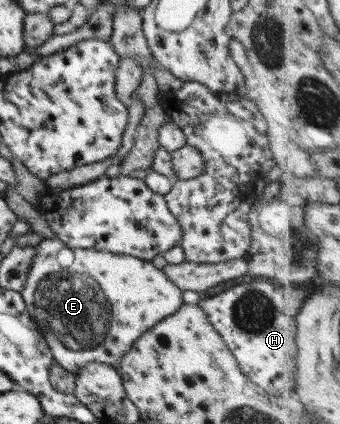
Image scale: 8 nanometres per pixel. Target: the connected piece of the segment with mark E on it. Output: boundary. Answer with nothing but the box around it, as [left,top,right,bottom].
[19,237,182,375]

